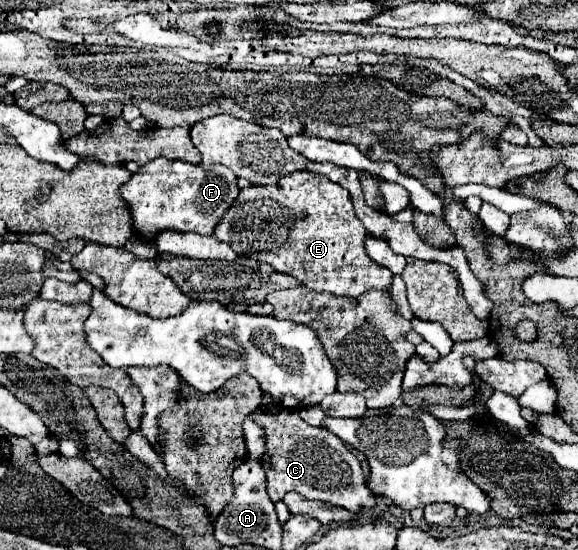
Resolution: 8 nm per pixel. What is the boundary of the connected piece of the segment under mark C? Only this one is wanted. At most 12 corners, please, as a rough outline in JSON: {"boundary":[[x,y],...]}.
{"boundary":[[295,409],[263,411],[273,503],[297,491],[353,513],[375,507],[361,463]]}

